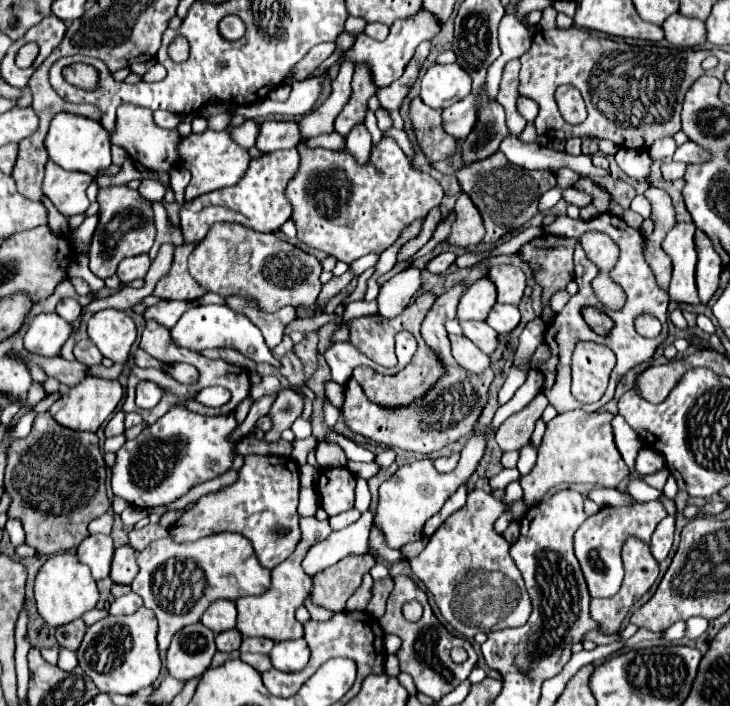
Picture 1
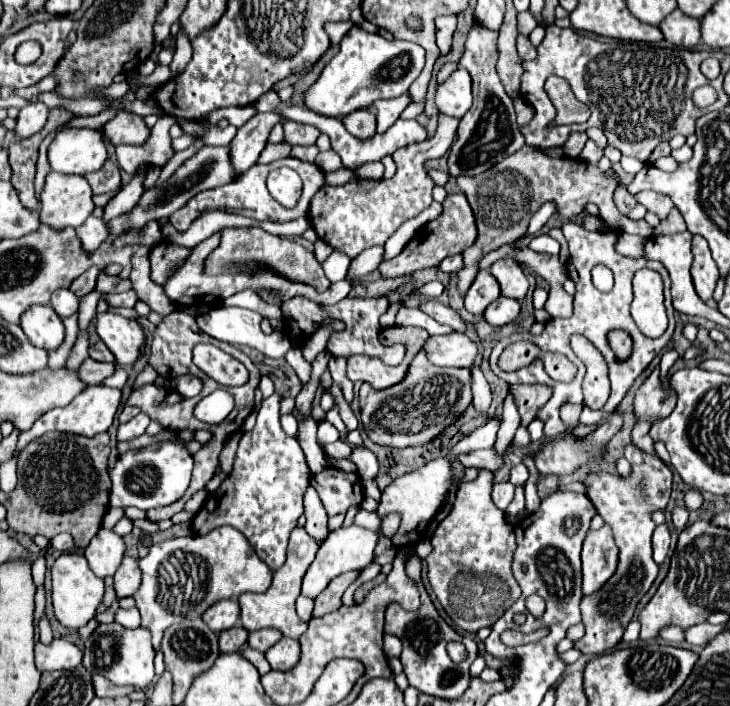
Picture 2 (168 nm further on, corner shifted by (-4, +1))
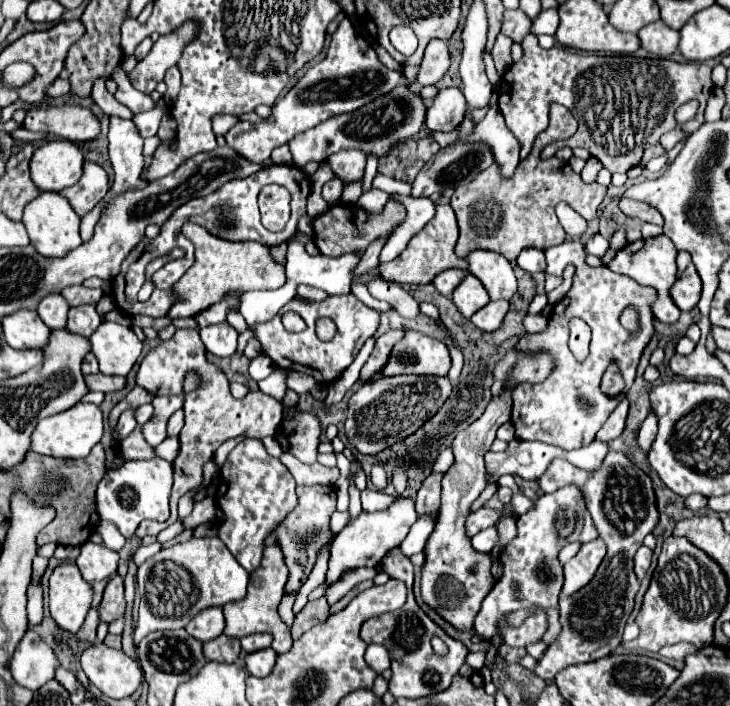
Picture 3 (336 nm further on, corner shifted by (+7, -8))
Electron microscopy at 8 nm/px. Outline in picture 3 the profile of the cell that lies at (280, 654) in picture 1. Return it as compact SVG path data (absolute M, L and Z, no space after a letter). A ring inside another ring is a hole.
M263 648L261 652L251 652L243 656L243 664L247 668L249 674L253 676L267 676L273 670L273 664L277 660L277 654L273 652L273 648Z

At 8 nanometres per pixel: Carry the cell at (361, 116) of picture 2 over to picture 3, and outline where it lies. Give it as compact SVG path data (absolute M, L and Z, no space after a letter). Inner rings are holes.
M339 152L325 160L325 164L331 168L331 172L343 180L343 184L359 182L365 170L365 156L363 152Z

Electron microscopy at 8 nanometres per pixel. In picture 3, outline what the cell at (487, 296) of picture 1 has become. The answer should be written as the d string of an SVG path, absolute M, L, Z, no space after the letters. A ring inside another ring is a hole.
M467 274L463 282L453 290L451 302L465 318L471 318L479 308L483 308L489 302L489 294L473 274Z

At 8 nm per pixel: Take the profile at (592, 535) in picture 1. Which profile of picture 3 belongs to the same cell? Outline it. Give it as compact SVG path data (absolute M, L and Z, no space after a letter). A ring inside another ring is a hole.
M601 538L587 542L579 548L579 552L563 566L565 582L563 582L563 596L571 596L589 580L595 576L595 570L599 568L601 560L605 556L605 542Z

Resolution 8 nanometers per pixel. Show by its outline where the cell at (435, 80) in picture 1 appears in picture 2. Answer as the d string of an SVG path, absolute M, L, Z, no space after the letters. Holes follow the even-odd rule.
M456 69L436 87L436 107L444 115L462 117L472 105L472 79L468 71Z

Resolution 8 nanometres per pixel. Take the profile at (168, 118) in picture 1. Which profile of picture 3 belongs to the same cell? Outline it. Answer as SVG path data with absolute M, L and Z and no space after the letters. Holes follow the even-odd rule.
M109 116L109 160L115 170L115 182L107 194L117 196L129 188L144 188L148 181L141 180L143 168L143 138L131 120Z

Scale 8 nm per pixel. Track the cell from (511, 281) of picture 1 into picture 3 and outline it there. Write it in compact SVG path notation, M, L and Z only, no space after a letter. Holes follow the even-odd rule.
M473 250L467 256L469 272L481 280L491 300L511 300L517 292L517 280L505 256L491 250Z

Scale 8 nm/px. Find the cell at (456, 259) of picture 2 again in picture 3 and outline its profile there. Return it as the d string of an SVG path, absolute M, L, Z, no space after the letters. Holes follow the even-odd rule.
M455 268L445 270L445 272L441 272L441 274L435 276L433 286L437 288L439 294L443 294L443 296L451 296L451 290L457 288L457 284L465 278L465 274L467 274L467 272L463 272L463 270L455 270Z

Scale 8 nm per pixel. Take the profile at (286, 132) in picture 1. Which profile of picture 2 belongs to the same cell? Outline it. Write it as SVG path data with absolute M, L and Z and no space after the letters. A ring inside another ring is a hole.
M284 121L284 143L288 143L288 145L312 145L312 143L316 143L318 135L320 135L320 131L312 125Z

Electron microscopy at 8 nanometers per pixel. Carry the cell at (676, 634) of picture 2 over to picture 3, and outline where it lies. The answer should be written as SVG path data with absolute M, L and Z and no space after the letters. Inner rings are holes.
M681 642L681 644L673 644L673 646L665 646L665 648L661 648L661 656L665 656L665 658L671 658L671 660L685 660L685 656L689 656L689 654L695 654L697 652L697 648L693 646L693 644L687 644L687 642Z

